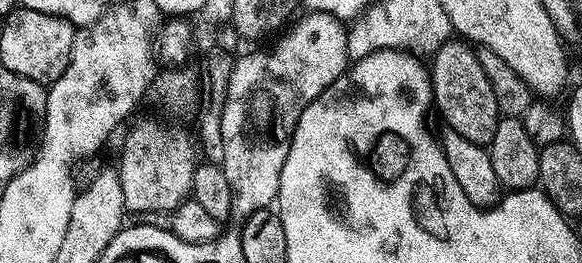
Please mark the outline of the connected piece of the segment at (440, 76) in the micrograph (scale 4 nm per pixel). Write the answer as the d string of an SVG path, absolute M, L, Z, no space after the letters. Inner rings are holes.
M449 40L432 55L428 77L433 105L442 113L445 125L472 140L472 144L489 147L492 136L496 136L500 111L496 92L484 74L477 49L465 40Z

